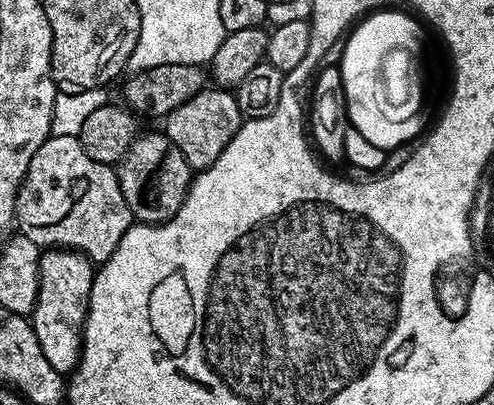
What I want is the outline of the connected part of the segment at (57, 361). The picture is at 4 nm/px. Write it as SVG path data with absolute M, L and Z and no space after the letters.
M48 248L40 255L38 264L38 300L34 304L30 321L38 345L46 361L59 374L68 376L80 362L82 331L88 315L88 301L92 291L94 263L87 254L67 248Z

